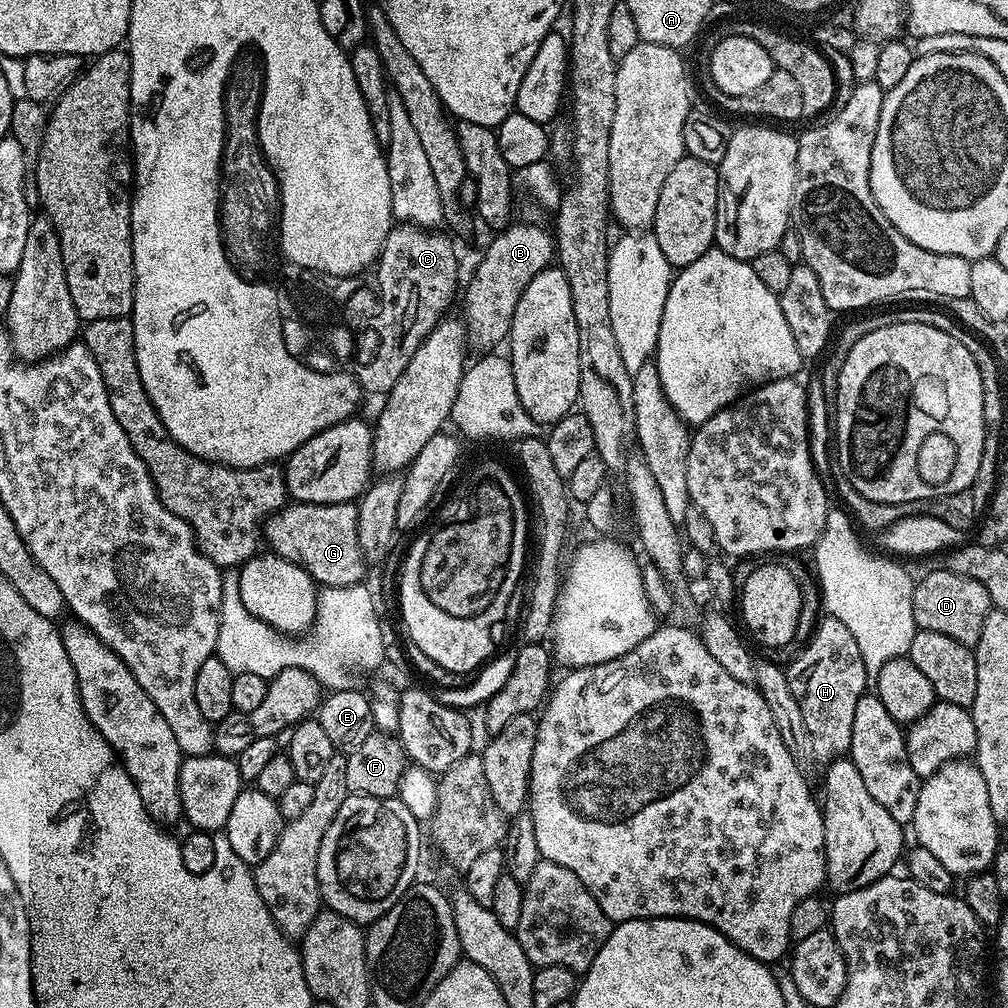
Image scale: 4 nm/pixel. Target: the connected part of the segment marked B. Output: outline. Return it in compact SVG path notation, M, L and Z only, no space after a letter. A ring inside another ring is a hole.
M509 223L508 227L501 228L495 233L496 236L488 244L488 249L484 252L484 257L480 260L480 265L476 268L476 273L472 276L472 281L468 284L468 289L463 289L464 312L462 319L466 325L468 333L468 344L471 347L484 348L480 350L492 350L495 344L503 345L508 338L508 331L512 328L514 310L518 310L518 298L526 286L544 268L549 267L554 260L554 236L551 231L539 228L536 224L516 224Z

